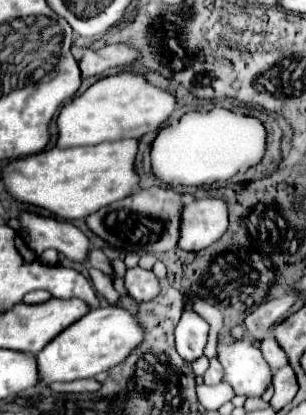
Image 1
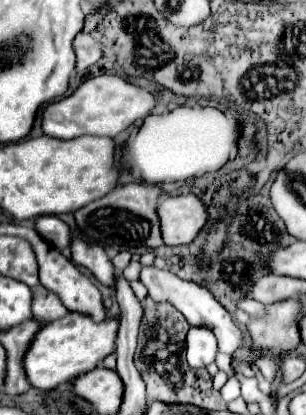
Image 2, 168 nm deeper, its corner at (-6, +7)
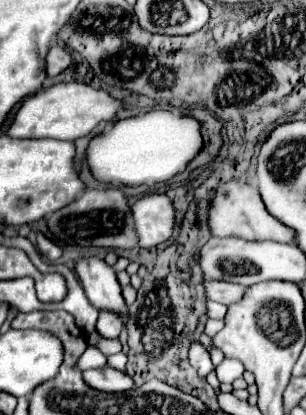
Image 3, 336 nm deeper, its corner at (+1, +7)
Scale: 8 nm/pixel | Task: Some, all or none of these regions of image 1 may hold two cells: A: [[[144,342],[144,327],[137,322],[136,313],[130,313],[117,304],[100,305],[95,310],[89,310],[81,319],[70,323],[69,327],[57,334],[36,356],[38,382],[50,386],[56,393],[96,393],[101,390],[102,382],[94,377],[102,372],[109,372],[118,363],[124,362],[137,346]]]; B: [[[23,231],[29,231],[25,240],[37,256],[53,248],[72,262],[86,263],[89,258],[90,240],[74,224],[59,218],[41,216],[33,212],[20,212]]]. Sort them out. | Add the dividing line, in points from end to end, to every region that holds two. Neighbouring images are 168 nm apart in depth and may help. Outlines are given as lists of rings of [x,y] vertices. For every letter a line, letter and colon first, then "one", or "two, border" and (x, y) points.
A: two, border (93, 378), (55, 381), (50, 386)
B: one

